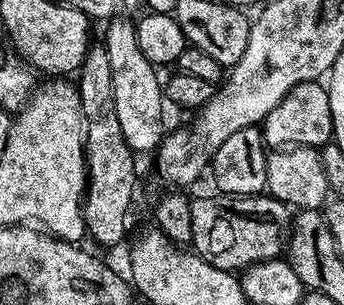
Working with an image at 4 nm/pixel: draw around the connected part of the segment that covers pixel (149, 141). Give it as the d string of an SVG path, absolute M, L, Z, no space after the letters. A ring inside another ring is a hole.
M118 16L109 23L104 45L108 52L108 60L112 64L112 100L116 100L116 116L120 120L120 132L124 132L124 140L131 150L157 151L164 137L162 130L162 106L164 107L164 86L158 82L159 71L140 52L140 44L136 41L134 22Z

